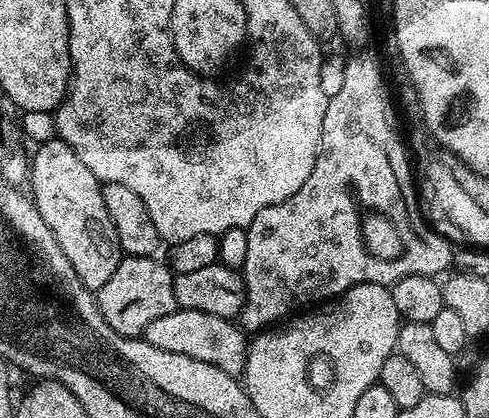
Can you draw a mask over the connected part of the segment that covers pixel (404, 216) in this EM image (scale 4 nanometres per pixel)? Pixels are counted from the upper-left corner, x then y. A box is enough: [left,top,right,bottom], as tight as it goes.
[238,57,454,331]

